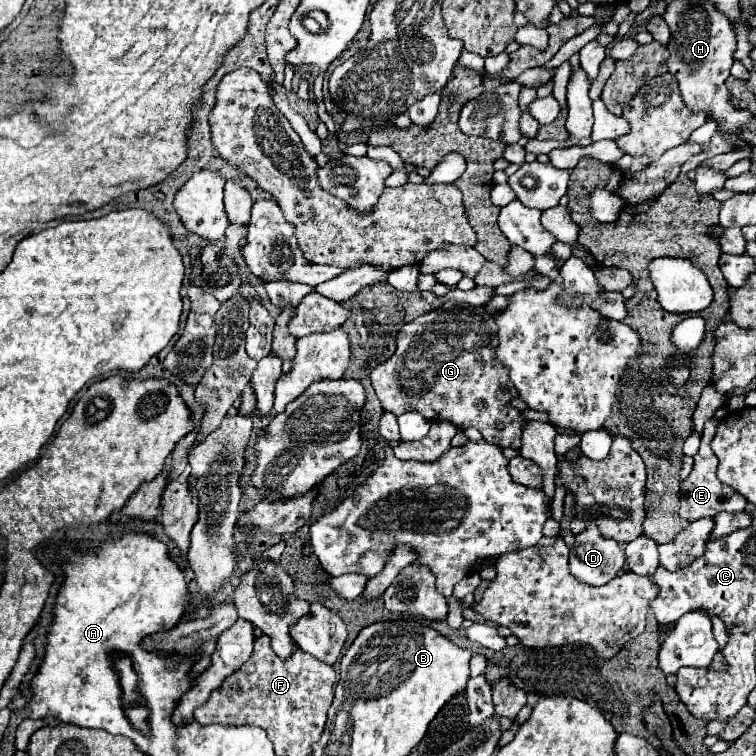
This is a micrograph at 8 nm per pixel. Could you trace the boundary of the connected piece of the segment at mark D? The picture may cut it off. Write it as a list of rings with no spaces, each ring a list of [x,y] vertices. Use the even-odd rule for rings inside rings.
[[[596,526],[586,528],[576,536],[576,544],[570,548],[570,574],[590,586],[602,586],[610,582],[624,566],[624,552],[618,542],[604,538]]]

